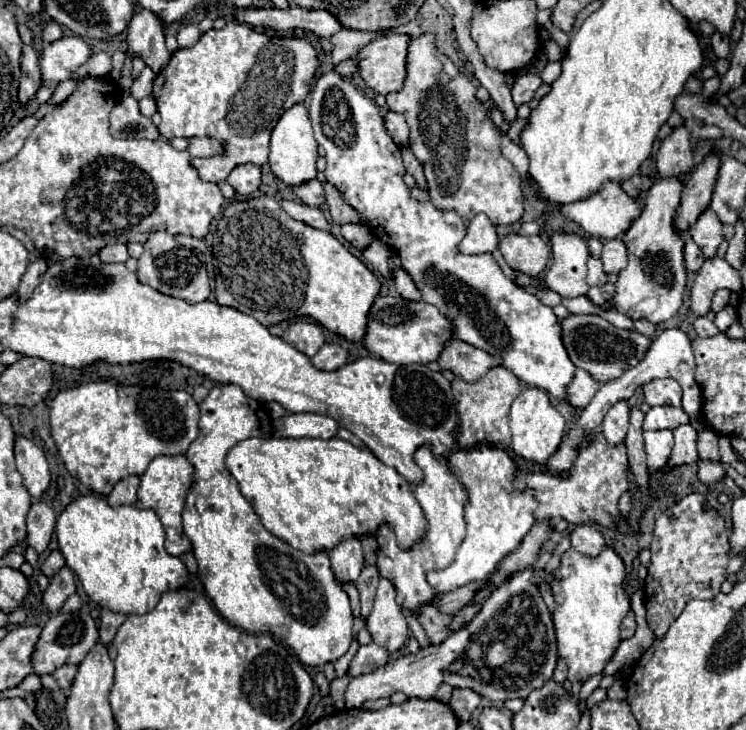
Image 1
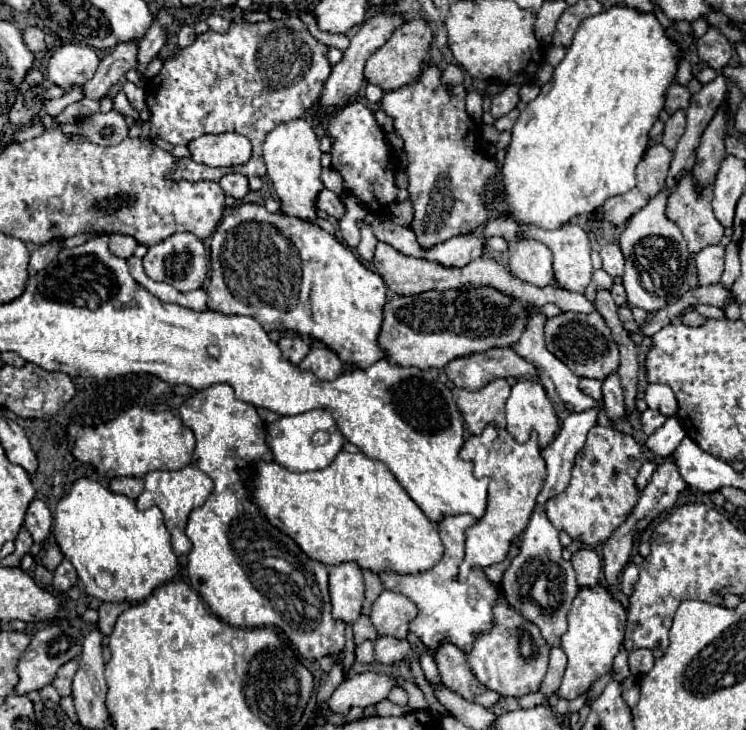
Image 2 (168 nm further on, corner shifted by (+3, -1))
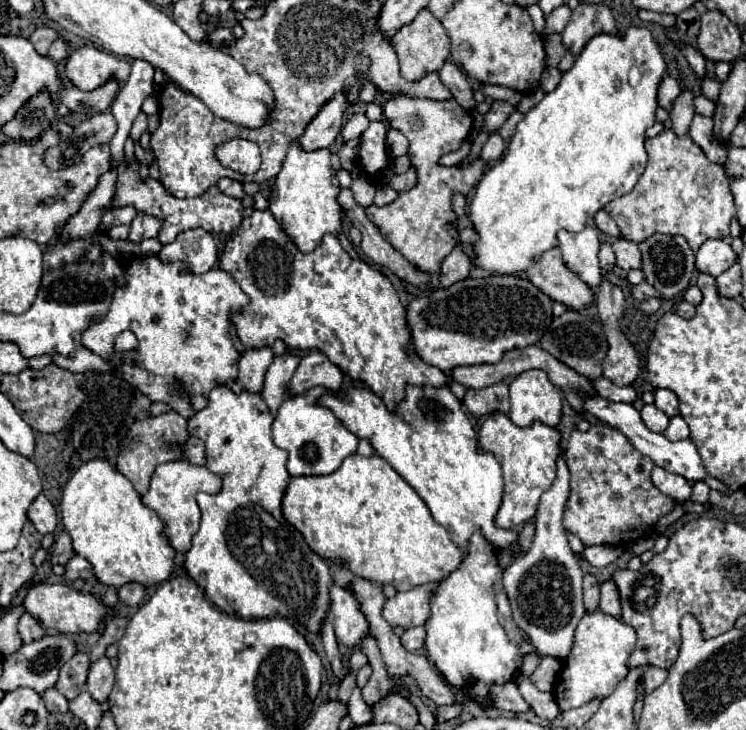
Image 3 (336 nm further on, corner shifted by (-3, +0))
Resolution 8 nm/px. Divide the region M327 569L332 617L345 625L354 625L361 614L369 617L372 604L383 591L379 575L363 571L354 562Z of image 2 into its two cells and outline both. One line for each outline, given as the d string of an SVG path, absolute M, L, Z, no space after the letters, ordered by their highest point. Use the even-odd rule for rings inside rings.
M354 562L329 566L327 569L332 617L345 625L354 625L362 614L365 600L363 570Z
M369 570L363 571L363 580L365 583L365 600L363 600L361 613L363 616L369 617L372 604L374 604L378 596L380 596L383 588L379 575L373 574Z

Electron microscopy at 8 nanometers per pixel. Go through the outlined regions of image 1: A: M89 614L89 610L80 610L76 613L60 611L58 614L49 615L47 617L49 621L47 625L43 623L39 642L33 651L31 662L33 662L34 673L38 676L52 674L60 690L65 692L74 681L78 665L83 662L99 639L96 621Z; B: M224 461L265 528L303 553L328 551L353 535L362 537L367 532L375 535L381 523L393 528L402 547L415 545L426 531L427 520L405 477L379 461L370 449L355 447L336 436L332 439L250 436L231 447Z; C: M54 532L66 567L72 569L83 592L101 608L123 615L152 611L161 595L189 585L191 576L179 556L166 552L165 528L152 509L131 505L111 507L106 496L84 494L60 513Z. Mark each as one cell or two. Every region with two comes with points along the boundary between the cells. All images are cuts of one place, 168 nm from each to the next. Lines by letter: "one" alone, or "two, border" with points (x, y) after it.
A: two, border (77, 666), (74, 664), (63, 664), (51, 673)
B: one
C: one

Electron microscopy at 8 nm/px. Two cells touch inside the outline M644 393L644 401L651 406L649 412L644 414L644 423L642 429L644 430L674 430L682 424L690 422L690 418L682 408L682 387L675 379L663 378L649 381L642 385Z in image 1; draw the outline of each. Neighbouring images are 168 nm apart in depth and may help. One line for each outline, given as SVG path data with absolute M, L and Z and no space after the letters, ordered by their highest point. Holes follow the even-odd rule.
M663 378L642 385L644 401L651 407L661 405L682 406L682 387L675 379Z
M673 405L654 406L649 409L647 414L644 414L644 430L674 430L682 424L690 422L690 418L685 413L685 410Z

